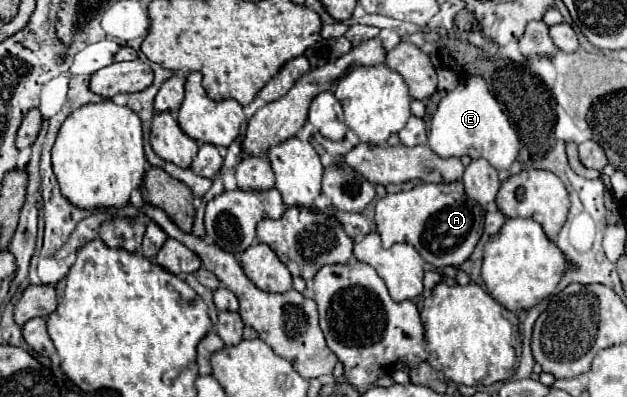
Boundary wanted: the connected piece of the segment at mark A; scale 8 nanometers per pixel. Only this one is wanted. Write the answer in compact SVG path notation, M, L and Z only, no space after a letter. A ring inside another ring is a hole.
M462 182L452 184L420 184L412 190L386 194L376 204L376 226L382 236L382 246L390 248L394 242L406 242L436 268L466 262L478 244L484 228L484 210L476 200L468 198Z

